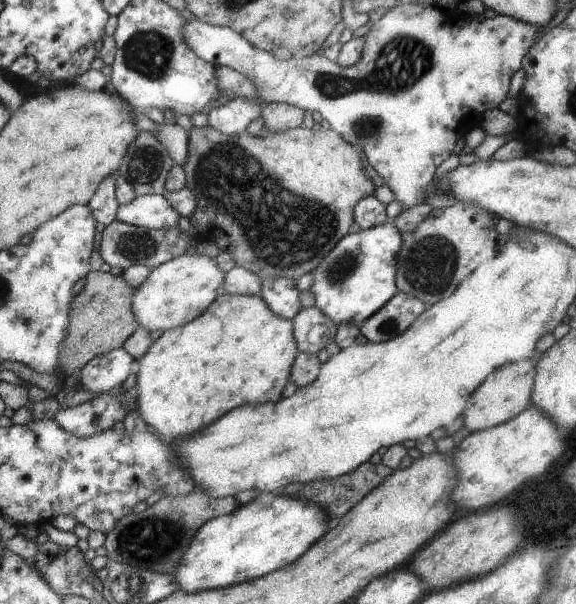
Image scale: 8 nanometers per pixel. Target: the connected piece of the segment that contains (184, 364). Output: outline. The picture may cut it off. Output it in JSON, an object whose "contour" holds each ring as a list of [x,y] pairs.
{"contour":[[[221,293],[209,310],[204,311],[193,322],[164,331],[150,345],[146,354],[137,360],[135,414],[140,415],[149,429],[155,429],[165,441],[197,434],[238,405],[281,401],[282,389],[288,383],[288,375],[292,375],[298,353],[292,320],[282,319],[260,296]]]}

